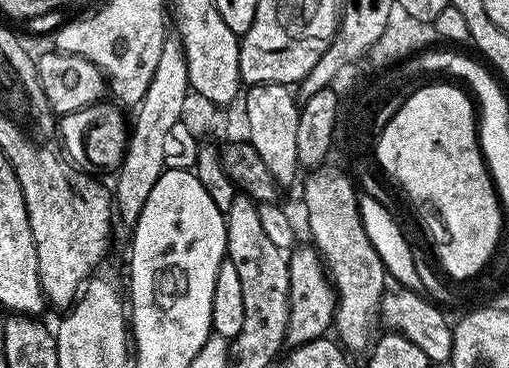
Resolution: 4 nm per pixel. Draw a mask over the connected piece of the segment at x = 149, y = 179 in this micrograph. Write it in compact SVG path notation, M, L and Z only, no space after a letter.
M167 33L160 60L156 64L156 76L152 76L148 92L144 92L141 102L136 107L138 115L132 118L132 125L128 130L126 155L116 171L118 179L115 180L114 186L112 185L112 202L116 207L116 218L121 225L123 222L126 228L133 228L137 224L156 180L160 180L162 171L167 169L166 141L174 129L179 129L184 100L187 100L191 93L184 44L177 33Z

